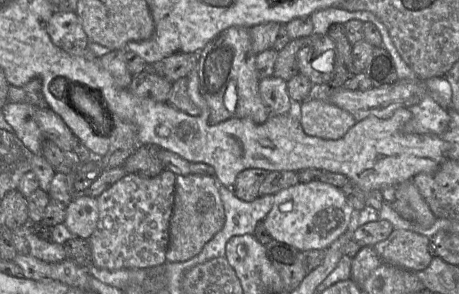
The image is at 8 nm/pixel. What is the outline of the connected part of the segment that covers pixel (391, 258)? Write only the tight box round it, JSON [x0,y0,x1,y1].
[373,229,432,272]

